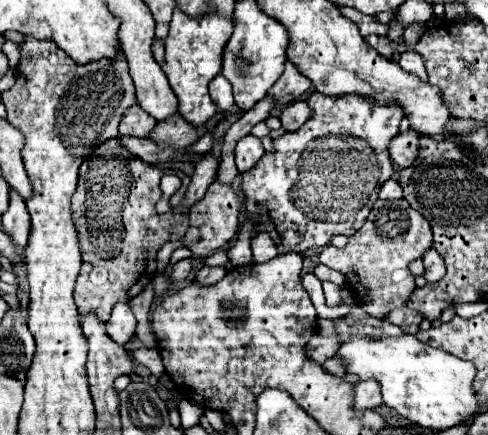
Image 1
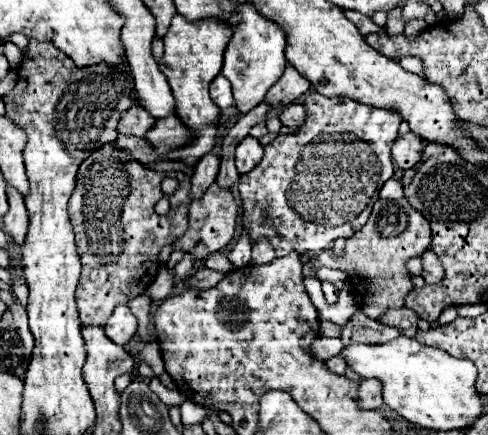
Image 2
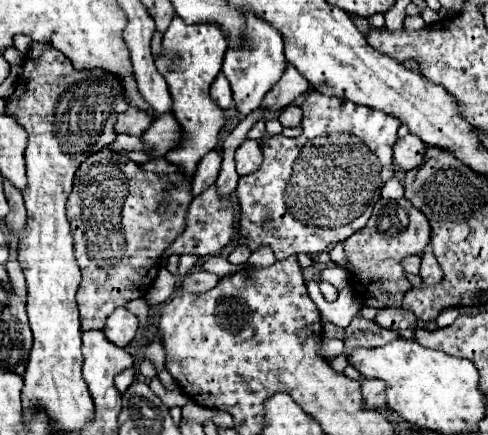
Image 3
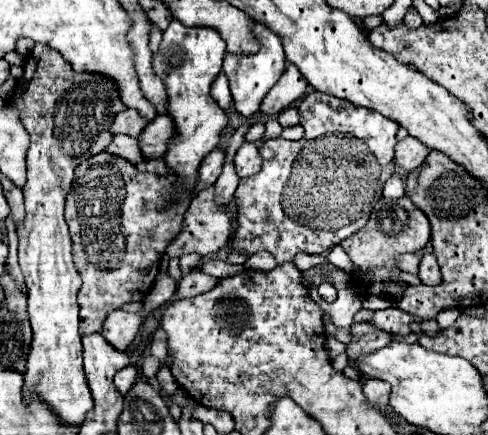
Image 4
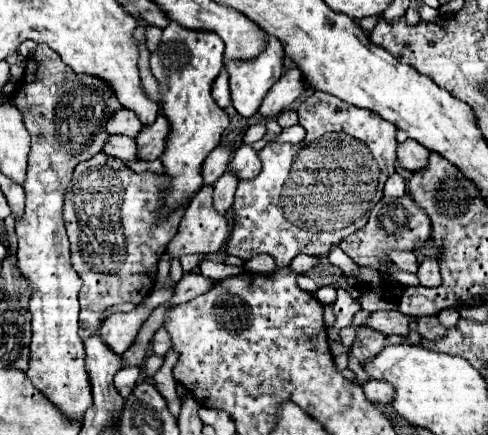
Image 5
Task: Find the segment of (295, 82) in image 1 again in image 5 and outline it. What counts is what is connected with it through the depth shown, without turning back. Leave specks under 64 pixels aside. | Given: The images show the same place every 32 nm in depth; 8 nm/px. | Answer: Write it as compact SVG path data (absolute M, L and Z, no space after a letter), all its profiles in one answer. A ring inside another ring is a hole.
M292 68L288 72L284 72L284 76L270 88L270 92L266 94L262 106L260 106L260 114L262 118L270 118L270 116L278 116L280 112L284 112L302 92L306 90L302 74L298 68Z

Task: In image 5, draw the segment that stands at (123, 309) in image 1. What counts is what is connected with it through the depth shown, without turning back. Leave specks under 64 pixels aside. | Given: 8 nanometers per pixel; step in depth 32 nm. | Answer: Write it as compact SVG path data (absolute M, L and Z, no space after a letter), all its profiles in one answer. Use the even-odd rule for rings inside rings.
M144 300L132 312L112 314L108 320L104 320L100 328L102 340L108 344L108 348L112 348L112 352L122 354L124 350L130 348L140 326L144 324L144 320L150 316L152 310L154 310L154 304L148 304L148 300Z

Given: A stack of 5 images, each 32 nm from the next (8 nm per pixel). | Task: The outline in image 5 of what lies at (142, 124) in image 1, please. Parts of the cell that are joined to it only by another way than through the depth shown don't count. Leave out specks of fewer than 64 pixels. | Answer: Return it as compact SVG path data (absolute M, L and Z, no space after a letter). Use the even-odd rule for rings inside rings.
M120 110L112 114L112 120L108 120L106 124L108 134L124 134L130 138L134 138L140 130L142 130L142 122L138 120L138 116L134 116L134 112L128 110Z

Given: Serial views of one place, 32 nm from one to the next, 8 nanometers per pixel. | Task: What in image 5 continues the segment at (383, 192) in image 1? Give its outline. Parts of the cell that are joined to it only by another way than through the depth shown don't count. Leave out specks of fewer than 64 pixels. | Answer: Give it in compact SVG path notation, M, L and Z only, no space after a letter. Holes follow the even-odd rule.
M394 172L394 174L386 180L384 194L386 194L386 196L404 196L404 194L406 194L406 180L404 180L398 172Z

